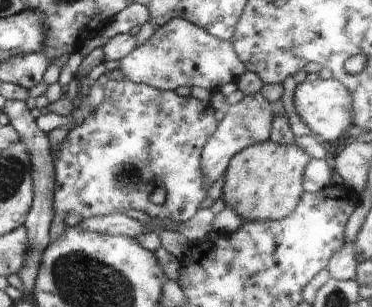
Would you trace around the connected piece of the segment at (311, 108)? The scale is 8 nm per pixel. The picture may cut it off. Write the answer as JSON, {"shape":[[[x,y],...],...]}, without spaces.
{"shape":[[[317,78],[313,82],[304,81],[296,85],[293,103],[299,117],[309,126],[319,141],[343,140],[347,129],[352,123],[351,94],[350,91],[335,78]]]}

